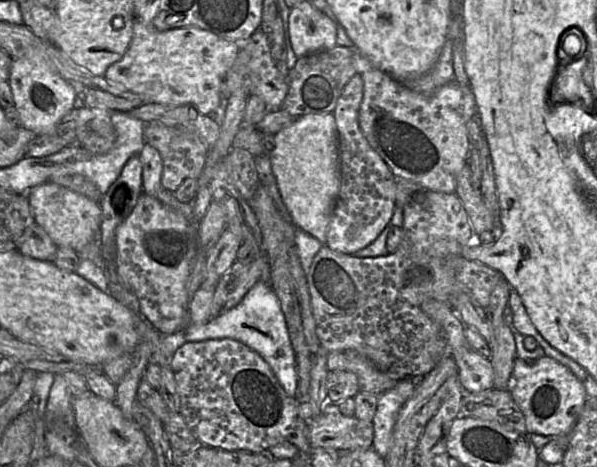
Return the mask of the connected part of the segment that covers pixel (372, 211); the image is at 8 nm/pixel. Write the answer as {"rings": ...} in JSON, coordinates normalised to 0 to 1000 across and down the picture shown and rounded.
{"rings":[[[595,158],[578,182],[558,248],[564,268],[570,405],[548,493],[544,527],[583,546],[625,520],[653,482],[662,450],[665,381],[637,332],[620,313],[601,272],[608,171]]]}

